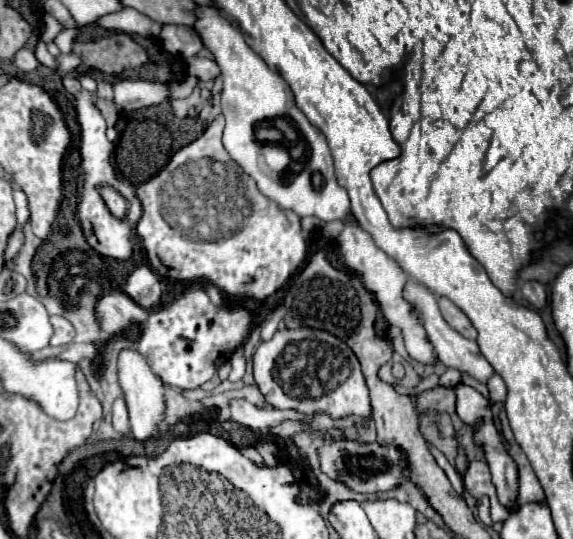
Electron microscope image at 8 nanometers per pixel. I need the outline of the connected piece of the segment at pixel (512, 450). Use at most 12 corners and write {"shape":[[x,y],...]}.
{"shape":[[500,411],[500,433],[518,465],[518,507],[544,503],[540,483]]}

